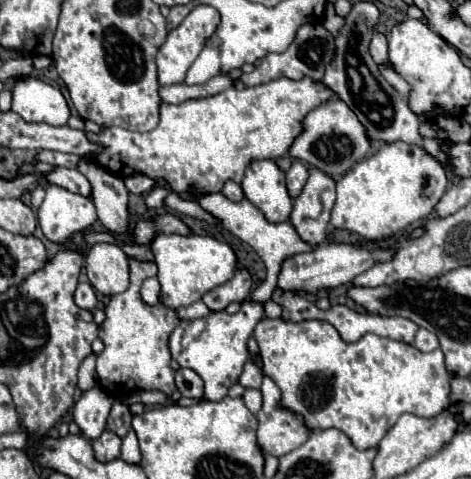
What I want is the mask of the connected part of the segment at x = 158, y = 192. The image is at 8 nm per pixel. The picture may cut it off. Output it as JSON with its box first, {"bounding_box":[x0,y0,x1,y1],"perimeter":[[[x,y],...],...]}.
{"bounding_box":[145,186,167,208],"perimeter":[[[155,186],[155,188],[145,196],[147,208],[163,208],[163,206],[165,206],[165,196],[167,196],[167,190],[165,190],[163,186]]]}

